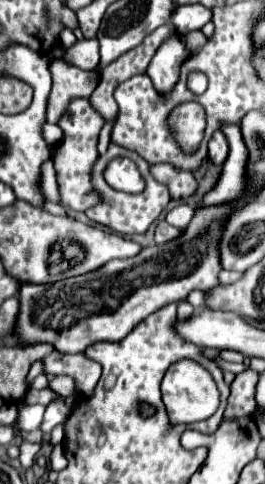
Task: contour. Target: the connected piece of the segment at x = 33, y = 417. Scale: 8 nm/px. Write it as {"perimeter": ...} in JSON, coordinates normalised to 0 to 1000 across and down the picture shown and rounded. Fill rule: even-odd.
{"perimeter":[[[94,837],[87,849],[72,853],[72,886],[79,890],[132,890],[147,886],[155,870],[162,870],[162,837]]]}

